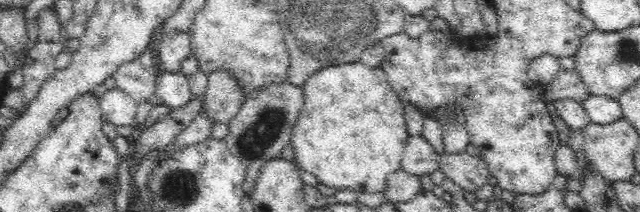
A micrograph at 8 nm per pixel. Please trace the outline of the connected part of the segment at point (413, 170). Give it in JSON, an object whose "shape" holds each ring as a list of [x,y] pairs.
{"shape":[[[423,134],[409,135],[402,154],[402,169],[412,175],[432,174],[439,169],[440,156]]]}

